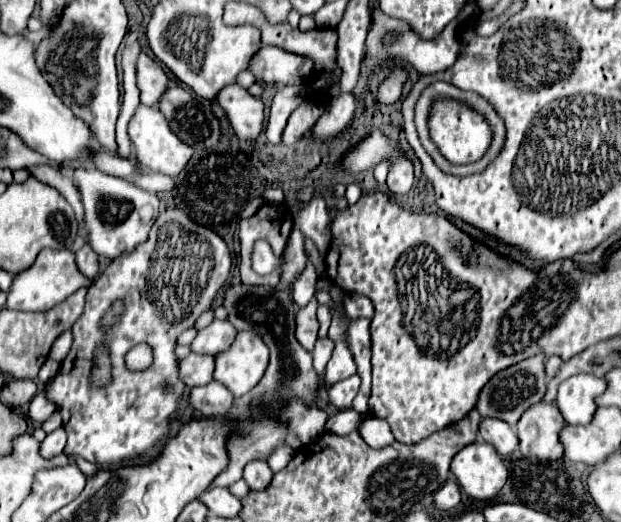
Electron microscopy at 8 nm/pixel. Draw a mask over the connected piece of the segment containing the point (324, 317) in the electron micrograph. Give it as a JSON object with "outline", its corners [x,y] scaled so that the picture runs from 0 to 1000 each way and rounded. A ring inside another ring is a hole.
{"outline":[[[514,584],[509,602],[515,621],[512,646],[522,648],[528,640],[528,630],[535,615],[531,592],[525,584]]]}

